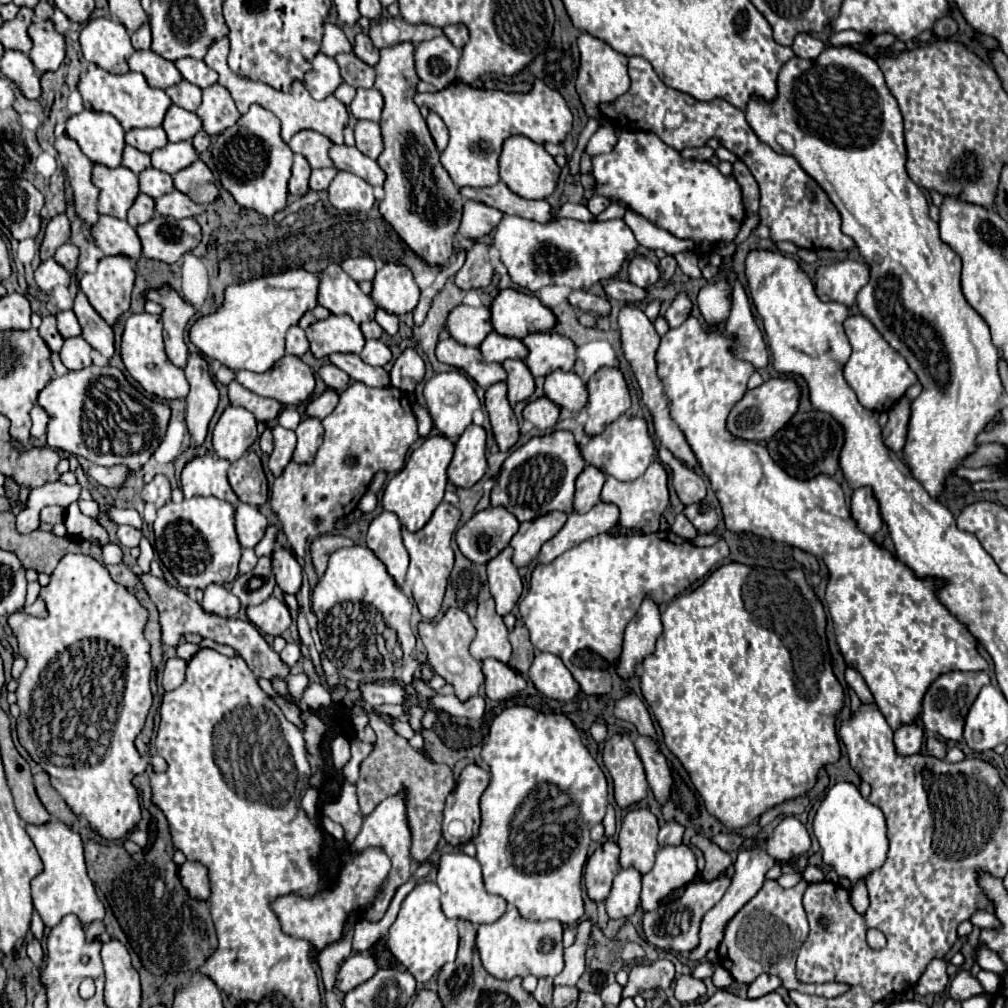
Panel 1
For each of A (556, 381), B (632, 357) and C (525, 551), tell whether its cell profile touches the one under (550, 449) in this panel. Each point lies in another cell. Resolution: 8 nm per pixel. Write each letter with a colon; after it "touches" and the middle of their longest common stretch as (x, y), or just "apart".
A: apart
B: apart
C: touches (544, 514)

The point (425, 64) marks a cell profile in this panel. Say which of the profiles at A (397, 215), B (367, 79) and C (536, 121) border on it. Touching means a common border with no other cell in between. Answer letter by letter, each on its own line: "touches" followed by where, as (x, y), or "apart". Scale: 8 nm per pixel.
A: touches (414, 64)
B: apart
C: touches (446, 86)

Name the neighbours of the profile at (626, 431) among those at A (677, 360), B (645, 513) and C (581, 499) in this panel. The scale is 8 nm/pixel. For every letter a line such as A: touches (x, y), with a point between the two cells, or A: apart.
A: apart
B: touches (632, 480)
C: touches (597, 467)

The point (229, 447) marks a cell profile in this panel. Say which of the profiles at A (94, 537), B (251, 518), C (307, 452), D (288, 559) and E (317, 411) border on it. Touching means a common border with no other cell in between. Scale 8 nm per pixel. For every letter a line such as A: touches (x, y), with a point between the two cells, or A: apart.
A: apart
B: apart
C: apart
D: apart
E: apart

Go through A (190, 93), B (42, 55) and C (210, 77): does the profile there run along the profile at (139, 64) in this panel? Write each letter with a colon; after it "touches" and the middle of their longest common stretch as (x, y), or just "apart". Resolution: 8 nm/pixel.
A: touches (174, 85)
B: apart
C: touches (178, 71)

